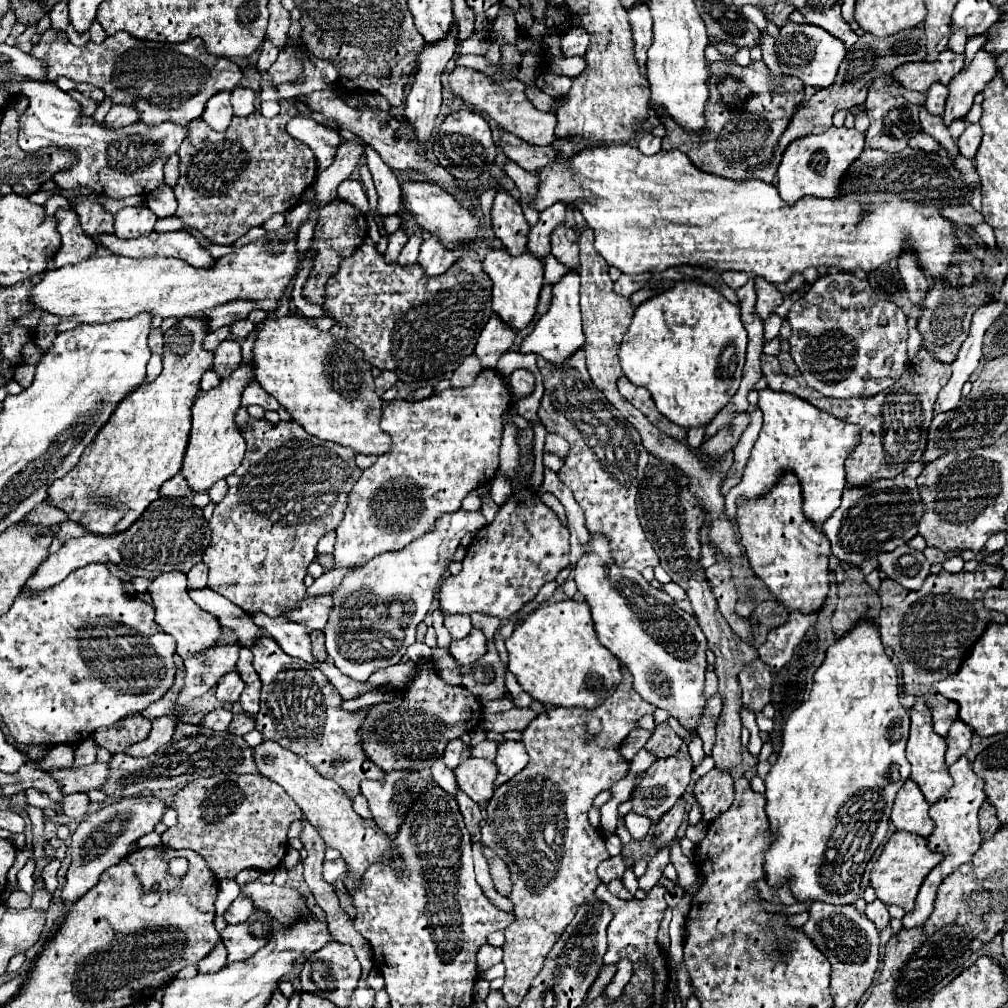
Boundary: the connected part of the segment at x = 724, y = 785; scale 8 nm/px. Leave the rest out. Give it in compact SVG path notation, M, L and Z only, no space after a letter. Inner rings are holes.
M712 769L694 785L694 799L700 805L702 821L712 823L720 813L728 811L734 799L734 781L730 773Z

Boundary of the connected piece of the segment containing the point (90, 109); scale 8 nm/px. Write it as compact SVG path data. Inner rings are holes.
M75 89L69 91L68 93L74 100L78 101L80 105L84 107L84 115L92 115L92 113L96 111L96 107L98 107L98 103L96 103L94 99L88 99L86 95L81 94Z

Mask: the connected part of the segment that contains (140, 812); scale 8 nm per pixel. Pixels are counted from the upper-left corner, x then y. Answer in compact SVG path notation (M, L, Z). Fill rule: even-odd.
M148 795L148 797L132 797L124 799L112 805L106 805L104 809L90 813L72 835L72 865L66 875L66 885L62 889L62 903L74 903L78 901L88 889L92 889L100 875L122 861L126 857L130 843L138 841L142 835L152 833L154 827L162 821L164 811L168 809L166 801L160 797Z

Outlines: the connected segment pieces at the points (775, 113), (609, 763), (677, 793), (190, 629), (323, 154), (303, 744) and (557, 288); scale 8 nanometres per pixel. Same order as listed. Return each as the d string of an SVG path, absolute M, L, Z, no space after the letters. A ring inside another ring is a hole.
M752 61L748 67L732 65L732 63L710 63L712 79L718 79L718 75L738 75L742 83L746 83L754 91L754 99L750 103L744 103L744 111L726 111L718 103L718 91L714 85L710 85L710 99L706 103L706 131L702 135L694 135L688 131L682 131L672 119L666 119L666 115L660 115L666 135L662 149L664 151L682 151L694 167L698 167L704 173L712 173L718 177L726 177L732 181L742 181L750 167L756 167L758 163L770 161L770 153L774 151L780 135L786 131L794 111L802 103L804 97L804 85L794 79L794 85L782 85L774 87L770 83L770 73L764 65L764 61Z
M622 669L624 681L618 685L614 695L610 695L602 707L592 709L592 713L582 708L566 709L566 707L552 707L546 713L538 715L526 729L524 729L524 747L530 755L530 763L504 787L498 787L486 805L488 821L482 827L482 845L490 847L496 855L502 857L502 861L510 869L512 877L512 895L510 901L514 903L514 923L506 927L504 935L506 941L502 945L504 951L504 999L510 1007L518 1007L518 1003L524 999L532 979L540 973L542 963L548 955L548 951L554 947L566 925L574 919L578 905L594 893L594 889L600 885L600 879L596 875L596 867L610 859L604 837L600 831L590 827L588 823L588 809L592 807L594 797L600 791L610 789L618 779L622 779L628 771L628 761L620 757L618 745L628 737L632 729L636 729L638 719L642 715L652 715L656 711L654 705L646 703L634 689L632 689L632 677L630 671ZM590 717L602 719L602 731L598 735L592 735L592 741L586 743L586 729L584 720Z
M682 745L678 755L670 757L670 759L658 759L654 765L650 765L640 781L640 785L636 787L636 791L632 793L632 813L636 815L644 815L652 821L658 821L664 813L668 813L678 799L684 797L686 787L690 783L690 773L692 773L692 759L688 755L688 747Z
M170 571L170 573L162 573L160 577L156 577L148 589L148 593L154 599L154 609L156 609L156 623L170 633L176 639L176 653L184 659L188 657L200 657L202 651L216 647L218 639L222 637L222 627L218 623L218 619L214 619L212 615L208 615L206 611L202 611L188 595L186 589L186 575L178 573L178 571Z
M294 117L286 129L292 137L300 139L316 153L318 169L326 169L332 165L336 149L342 143L342 137L338 131L322 127L308 117Z
M262 635L262 639L256 641L250 649L254 653L254 669L262 679L262 693L260 693L260 711L256 715L256 729L262 733L264 741L276 741L282 747L288 747L292 753L304 757L322 777L334 779L344 793L352 799L360 793L360 781L362 779L382 779L386 775L382 769L378 769L364 753L362 741L358 737L358 731L366 719L366 709L360 711L344 711L342 709L342 697L336 691L336 687L328 681L328 677L316 669L314 665L302 663L300 659L294 659L286 655L280 645L272 639Z
M568 271L560 283L554 285L554 297L552 297L552 305L548 309L548 313L544 313L532 335L528 335L520 347L520 353L536 353L540 357L544 357L546 361L554 363L556 367L562 367L562 363L566 359L570 359L574 355L574 351L578 351L584 345L584 331L582 331L582 319L580 319L580 277L576 275L576 271Z

